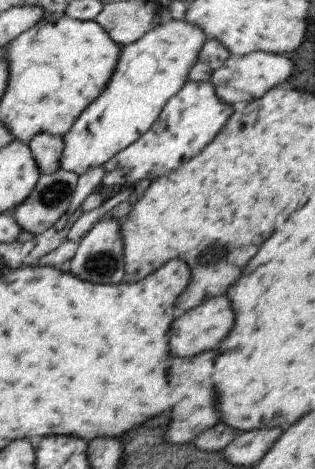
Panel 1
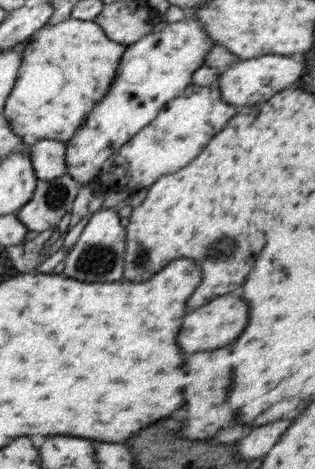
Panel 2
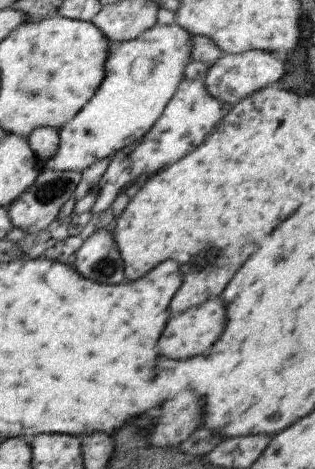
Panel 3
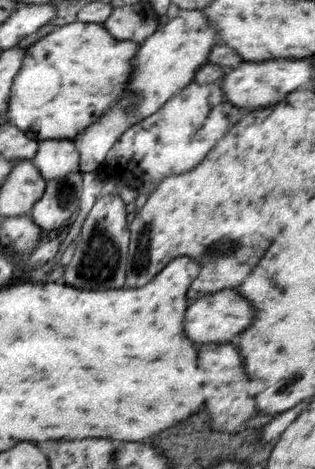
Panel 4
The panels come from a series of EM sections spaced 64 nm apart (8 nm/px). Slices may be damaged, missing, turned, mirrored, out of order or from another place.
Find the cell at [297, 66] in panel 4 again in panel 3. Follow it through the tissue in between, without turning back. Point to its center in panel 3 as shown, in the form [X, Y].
[231, 78]

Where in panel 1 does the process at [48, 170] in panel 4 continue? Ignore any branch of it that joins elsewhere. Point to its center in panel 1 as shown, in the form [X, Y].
[46, 150]

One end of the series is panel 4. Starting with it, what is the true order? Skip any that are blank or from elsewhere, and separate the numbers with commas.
4, 2, 1, 3

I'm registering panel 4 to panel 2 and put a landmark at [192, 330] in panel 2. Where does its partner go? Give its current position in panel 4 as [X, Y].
[188, 324]

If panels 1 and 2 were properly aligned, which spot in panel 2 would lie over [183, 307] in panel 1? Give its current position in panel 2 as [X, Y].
[184, 308]

